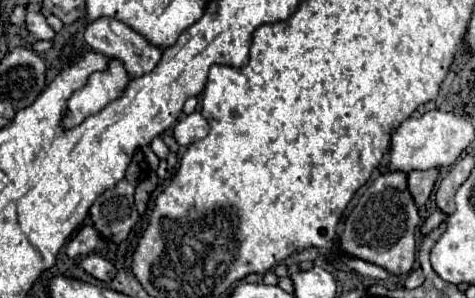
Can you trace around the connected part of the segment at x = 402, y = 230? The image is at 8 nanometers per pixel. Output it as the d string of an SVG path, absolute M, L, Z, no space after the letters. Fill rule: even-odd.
M384 172L366 190L360 192L356 206L352 208L346 228L338 238L340 248L362 260L374 262L386 268L390 274L404 276L412 270L416 258L416 228L420 224L418 206L414 204L404 172Z

